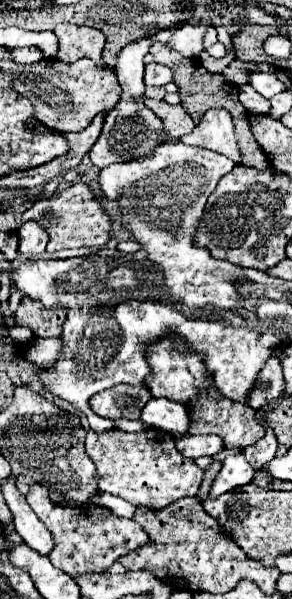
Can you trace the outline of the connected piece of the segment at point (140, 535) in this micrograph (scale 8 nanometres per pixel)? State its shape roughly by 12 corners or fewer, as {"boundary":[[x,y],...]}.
{"boundary":[[26,500],[54,538],[52,566],[102,574],[148,544],[134,520],[98,504]]}

